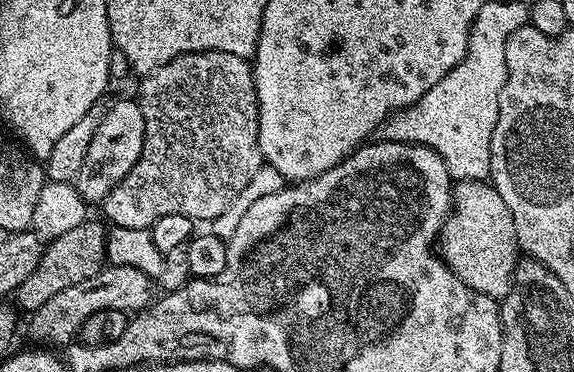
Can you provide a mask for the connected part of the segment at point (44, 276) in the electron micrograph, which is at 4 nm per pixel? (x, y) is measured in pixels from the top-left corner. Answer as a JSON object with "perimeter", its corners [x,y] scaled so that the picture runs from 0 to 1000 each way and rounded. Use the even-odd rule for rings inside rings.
{"perimeter":[[[148,594],[134,605],[134,616],[120,616],[120,626],[106,626],[106,637],[87,645],[77,661],[75,688],[64,723],[57,723],[57,737],[44,745],[44,755],[33,769],[30,806],[33,804],[35,839],[37,833],[42,841],[61,836],[71,820],[78,820],[85,798],[106,788],[106,777],[120,777],[120,766],[134,766],[134,755],[148,755],[176,726],[183,707],[186,632],[181,602],[172,599]]]}

